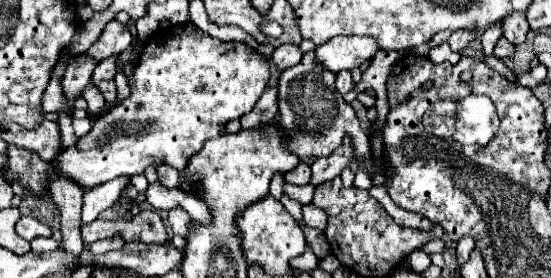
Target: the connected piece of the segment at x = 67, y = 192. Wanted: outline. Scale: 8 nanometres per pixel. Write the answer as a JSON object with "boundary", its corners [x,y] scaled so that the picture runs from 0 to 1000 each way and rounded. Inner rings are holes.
{"boundary":[[[96,619],[96,662],[89,669],[93,719],[103,734],[111,763],[111,892],[129,921],[147,921],[151,856],[147,856],[147,741],[151,691],[132,662],[132,647],[118,647],[111,619]]]}

